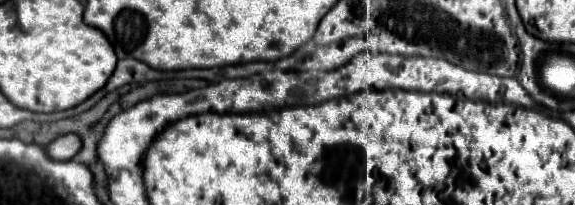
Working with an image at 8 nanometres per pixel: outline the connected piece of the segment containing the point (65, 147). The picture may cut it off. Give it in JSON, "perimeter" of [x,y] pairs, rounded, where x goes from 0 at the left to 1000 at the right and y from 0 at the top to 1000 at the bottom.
{"perimeter":[[[120,649],[120,659],[106,659],[96,688],[89,688],[85,707],[78,707],[78,746],[96,785],[120,785],[130,766],[137,717],[141,717],[141,678],[130,649]]]}

